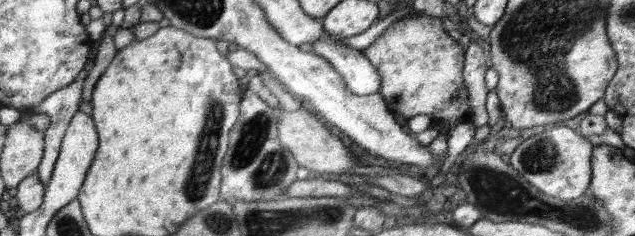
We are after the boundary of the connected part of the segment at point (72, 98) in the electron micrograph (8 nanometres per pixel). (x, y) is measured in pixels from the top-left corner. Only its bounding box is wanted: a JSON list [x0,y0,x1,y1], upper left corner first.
[26,58,94,187]

